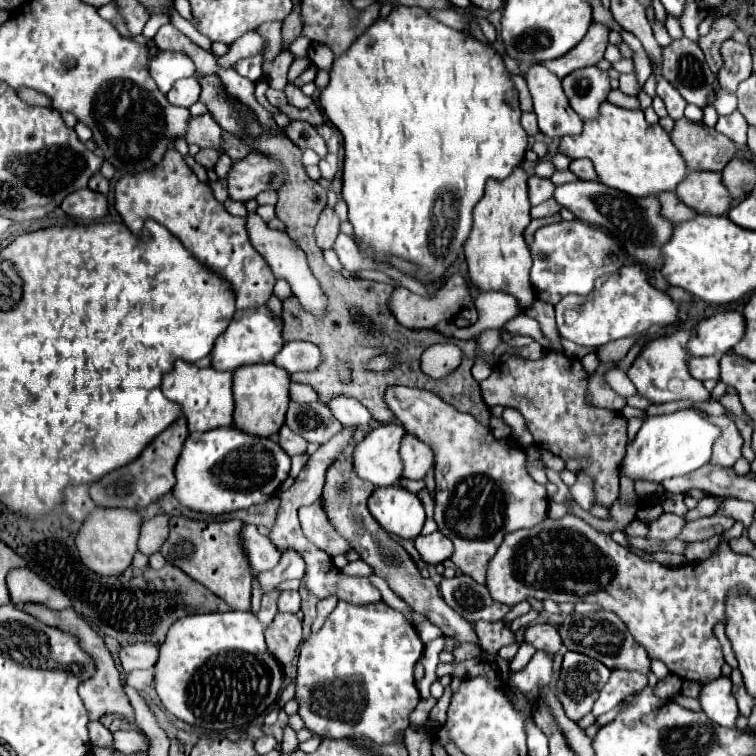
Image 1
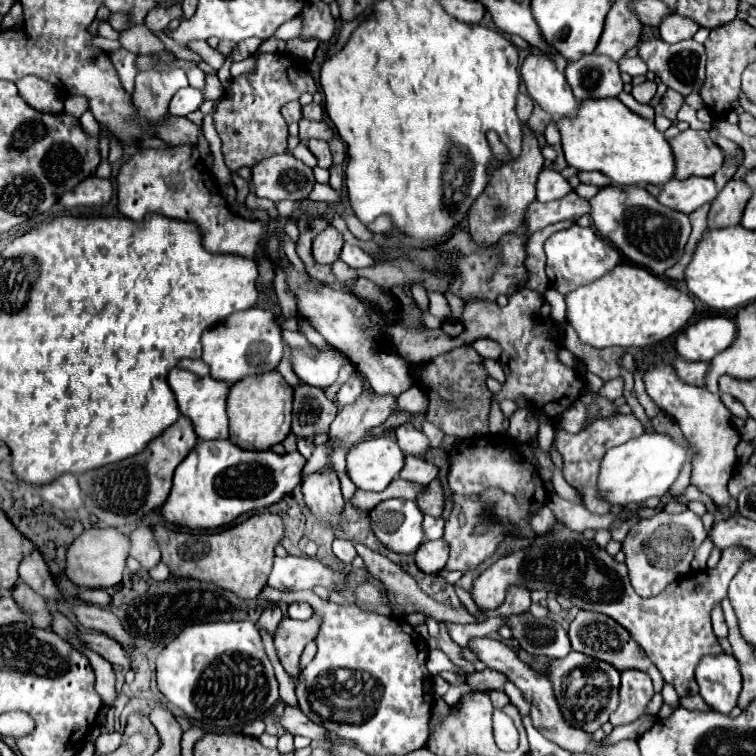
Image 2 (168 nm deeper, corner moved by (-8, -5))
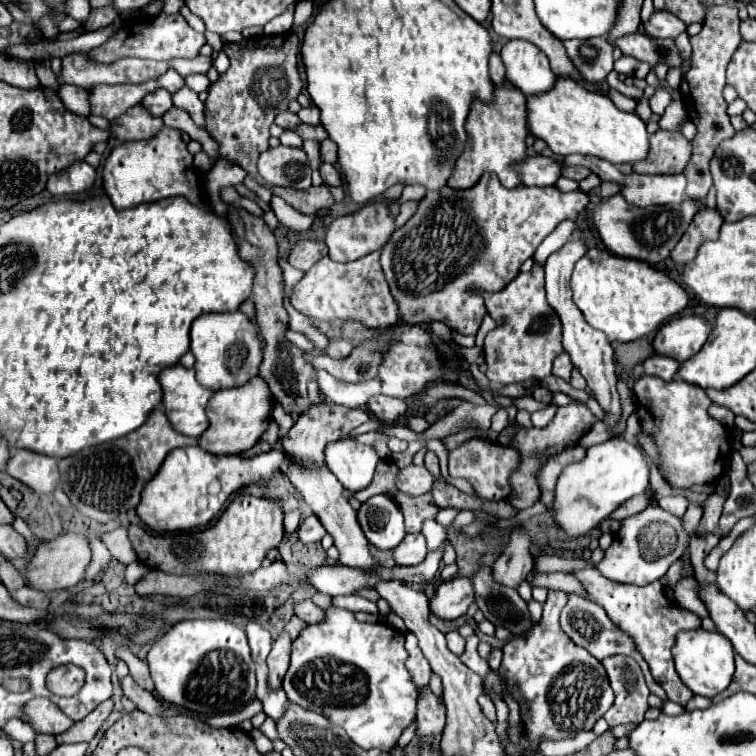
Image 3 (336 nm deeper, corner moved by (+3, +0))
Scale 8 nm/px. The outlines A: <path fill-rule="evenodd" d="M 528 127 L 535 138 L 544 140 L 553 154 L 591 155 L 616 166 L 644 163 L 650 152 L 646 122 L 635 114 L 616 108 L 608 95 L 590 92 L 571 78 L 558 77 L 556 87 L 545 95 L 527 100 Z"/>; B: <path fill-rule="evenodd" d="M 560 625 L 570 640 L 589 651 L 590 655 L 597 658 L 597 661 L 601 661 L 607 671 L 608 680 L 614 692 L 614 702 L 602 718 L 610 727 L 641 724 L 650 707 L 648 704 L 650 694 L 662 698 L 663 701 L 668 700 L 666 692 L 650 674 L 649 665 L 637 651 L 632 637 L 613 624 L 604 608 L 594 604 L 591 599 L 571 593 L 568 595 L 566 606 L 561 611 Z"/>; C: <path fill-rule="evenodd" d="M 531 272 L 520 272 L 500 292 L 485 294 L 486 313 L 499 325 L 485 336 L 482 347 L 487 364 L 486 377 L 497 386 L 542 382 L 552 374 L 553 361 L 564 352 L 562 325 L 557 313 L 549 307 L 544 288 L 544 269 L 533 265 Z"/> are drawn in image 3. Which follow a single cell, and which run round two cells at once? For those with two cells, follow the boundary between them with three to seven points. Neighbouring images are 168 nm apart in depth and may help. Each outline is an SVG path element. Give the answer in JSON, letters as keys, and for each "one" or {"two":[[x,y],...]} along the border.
{"A":"one","B":{"two":[[601,661],[605,657],[615,654],[628,655],[640,668],[650,693]]},"C":"one"}

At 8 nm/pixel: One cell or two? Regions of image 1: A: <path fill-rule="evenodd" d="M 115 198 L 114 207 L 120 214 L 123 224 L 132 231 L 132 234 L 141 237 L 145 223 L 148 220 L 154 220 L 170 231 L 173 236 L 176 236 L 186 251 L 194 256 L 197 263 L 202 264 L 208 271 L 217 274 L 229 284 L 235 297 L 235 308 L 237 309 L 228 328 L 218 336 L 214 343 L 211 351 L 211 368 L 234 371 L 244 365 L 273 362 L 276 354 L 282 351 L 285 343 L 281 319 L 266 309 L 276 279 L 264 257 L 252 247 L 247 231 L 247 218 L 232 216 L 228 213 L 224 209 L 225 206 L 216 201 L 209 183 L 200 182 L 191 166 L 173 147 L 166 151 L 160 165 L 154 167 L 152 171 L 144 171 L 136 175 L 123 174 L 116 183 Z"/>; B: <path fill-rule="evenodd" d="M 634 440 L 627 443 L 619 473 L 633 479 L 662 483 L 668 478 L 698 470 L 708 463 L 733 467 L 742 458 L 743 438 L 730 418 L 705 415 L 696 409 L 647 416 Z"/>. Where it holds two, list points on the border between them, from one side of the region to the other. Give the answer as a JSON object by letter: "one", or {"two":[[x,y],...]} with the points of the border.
{"A":{"two":[[265,307],[251,308],[237,309]]},"B":{"two":[[705,416],[720,428],[720,435],[712,447],[711,462]]}}

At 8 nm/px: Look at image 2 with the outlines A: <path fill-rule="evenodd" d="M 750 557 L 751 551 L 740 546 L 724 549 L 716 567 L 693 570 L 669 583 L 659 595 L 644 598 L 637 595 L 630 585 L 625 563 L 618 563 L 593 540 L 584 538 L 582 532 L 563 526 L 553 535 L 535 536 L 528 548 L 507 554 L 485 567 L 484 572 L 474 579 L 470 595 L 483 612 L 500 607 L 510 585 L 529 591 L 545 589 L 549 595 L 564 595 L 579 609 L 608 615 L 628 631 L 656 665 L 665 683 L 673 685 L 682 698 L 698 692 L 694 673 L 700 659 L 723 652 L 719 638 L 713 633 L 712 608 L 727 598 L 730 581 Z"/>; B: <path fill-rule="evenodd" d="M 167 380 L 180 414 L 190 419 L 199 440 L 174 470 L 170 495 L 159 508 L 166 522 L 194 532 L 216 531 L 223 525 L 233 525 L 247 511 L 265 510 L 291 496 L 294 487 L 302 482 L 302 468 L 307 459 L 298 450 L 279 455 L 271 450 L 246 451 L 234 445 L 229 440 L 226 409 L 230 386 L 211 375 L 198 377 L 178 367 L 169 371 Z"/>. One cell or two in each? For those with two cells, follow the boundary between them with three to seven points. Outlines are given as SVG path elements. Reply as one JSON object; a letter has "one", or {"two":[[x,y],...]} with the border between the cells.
{"A":"one","B":{"two":[[228,439],[213,439],[199,440]]}}

